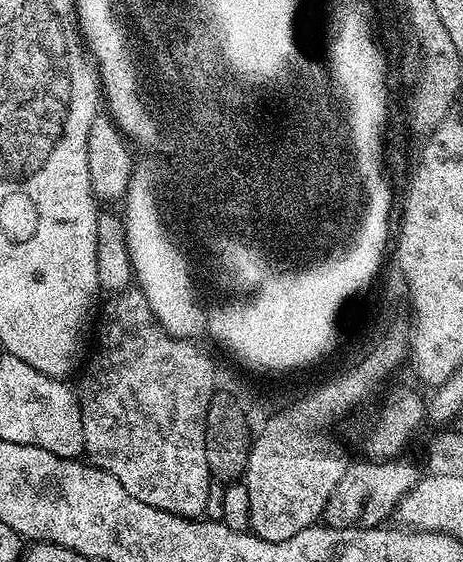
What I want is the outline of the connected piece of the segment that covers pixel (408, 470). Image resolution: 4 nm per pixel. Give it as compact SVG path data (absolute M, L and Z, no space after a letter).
M405 460L366 461L356 468L349 467L326 503L324 522L333 528L352 529L380 526L386 522L394 514L401 497L407 495L419 479L419 472Z

